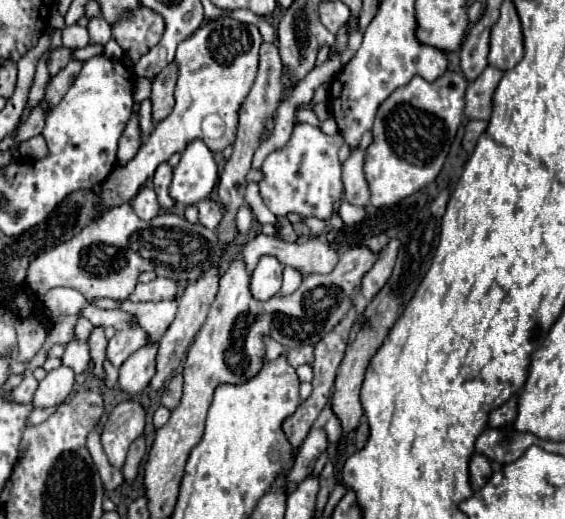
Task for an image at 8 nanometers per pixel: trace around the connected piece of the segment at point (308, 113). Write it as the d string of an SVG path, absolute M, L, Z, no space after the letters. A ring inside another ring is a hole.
M310 104L298 108L296 119L298 119L298 121L304 121L304 123L310 123L310 125L316 125L316 127L320 125L320 121L316 119L314 111L311 111Z

